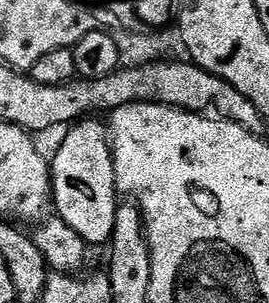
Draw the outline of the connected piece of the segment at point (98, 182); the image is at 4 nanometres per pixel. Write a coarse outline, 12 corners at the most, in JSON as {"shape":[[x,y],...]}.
{"shape":[[99,119],[49,161],[58,217],[88,246],[113,235],[117,190]]}

